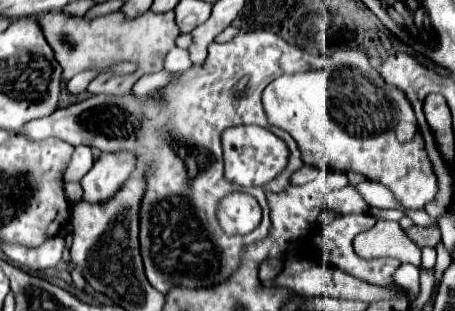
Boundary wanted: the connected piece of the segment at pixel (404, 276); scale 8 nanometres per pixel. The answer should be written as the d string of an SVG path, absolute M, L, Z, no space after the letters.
M401 264L395 270L395 282L405 286L411 294L419 292L419 268L413 264Z

